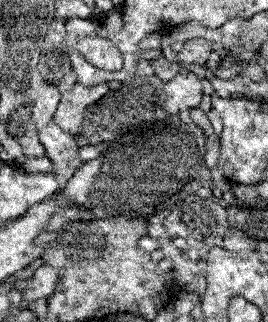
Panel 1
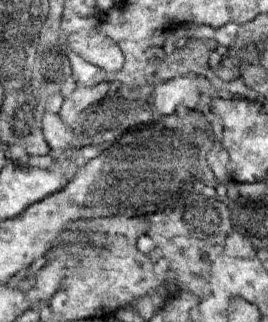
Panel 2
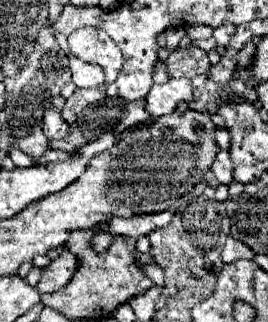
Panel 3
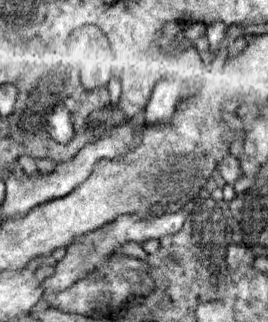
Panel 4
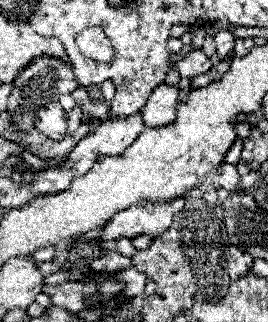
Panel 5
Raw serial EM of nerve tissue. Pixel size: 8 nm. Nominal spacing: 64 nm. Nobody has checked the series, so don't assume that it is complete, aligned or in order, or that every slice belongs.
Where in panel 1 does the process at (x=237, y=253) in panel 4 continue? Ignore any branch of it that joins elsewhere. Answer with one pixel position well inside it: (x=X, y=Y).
(x=236, y=240)

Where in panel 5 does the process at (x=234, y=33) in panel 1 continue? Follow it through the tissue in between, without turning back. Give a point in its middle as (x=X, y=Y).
(x=224, y=40)

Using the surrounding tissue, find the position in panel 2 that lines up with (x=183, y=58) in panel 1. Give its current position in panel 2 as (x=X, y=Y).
(x=184, y=57)

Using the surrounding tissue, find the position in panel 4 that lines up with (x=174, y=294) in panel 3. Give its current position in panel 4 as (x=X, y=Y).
(x=181, y=296)

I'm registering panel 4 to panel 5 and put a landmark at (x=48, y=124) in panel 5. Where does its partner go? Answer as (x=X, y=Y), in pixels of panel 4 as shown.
(x=55, y=128)

